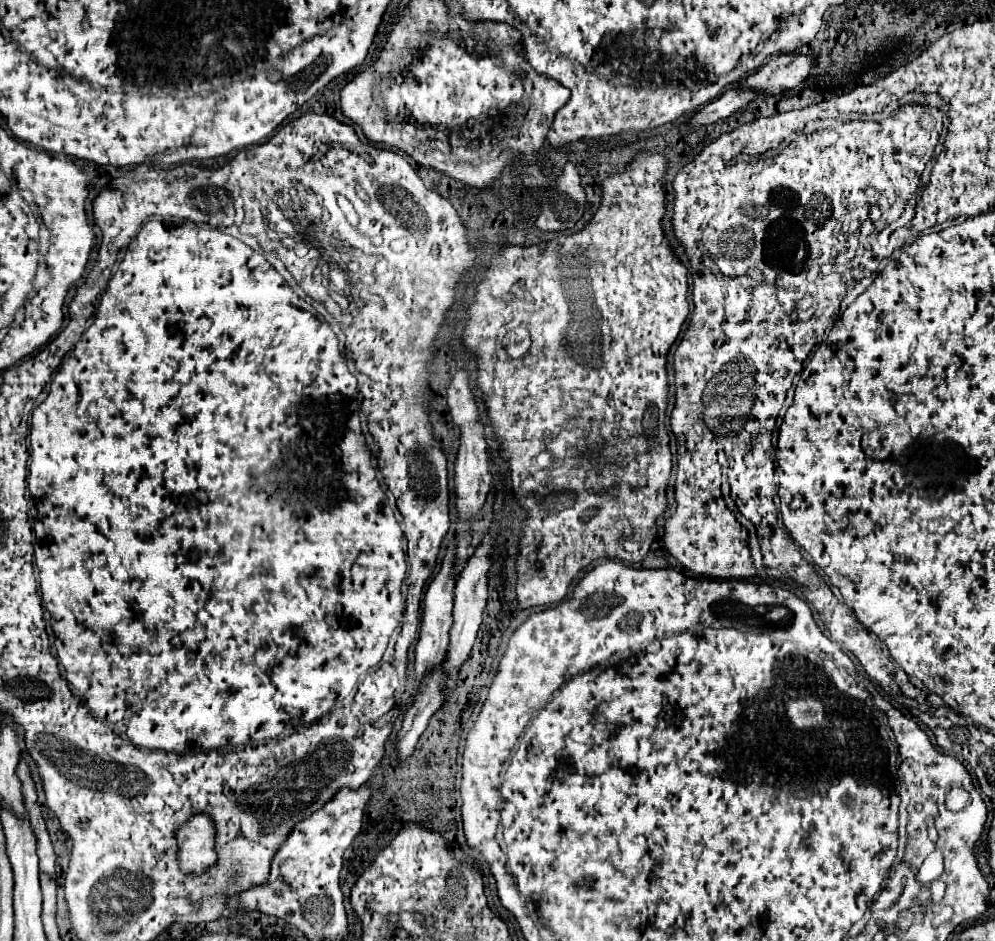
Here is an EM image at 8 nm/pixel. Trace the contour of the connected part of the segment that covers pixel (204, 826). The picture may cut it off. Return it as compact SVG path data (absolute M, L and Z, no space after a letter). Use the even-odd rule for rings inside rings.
M194 815L178 829L178 849L184 873L202 873L216 861L214 825L206 815Z

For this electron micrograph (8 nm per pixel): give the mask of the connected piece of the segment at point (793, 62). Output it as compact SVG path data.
M780 53L774 59L770 59L762 69L758 69L754 75L748 75L740 85L764 89L770 93L780 93L784 89L792 89L798 83L802 83L810 69L814 69L818 63L818 57L808 53Z

